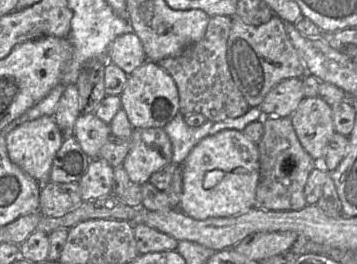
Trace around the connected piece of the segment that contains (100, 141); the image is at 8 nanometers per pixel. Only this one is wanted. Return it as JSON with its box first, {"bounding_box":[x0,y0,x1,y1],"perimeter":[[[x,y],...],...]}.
{"bounding_box":[74,114,111,159],"perimeter":[[[81,114],[74,124],[74,137],[86,155],[98,159],[101,147],[111,136],[110,126],[94,114]]]}

